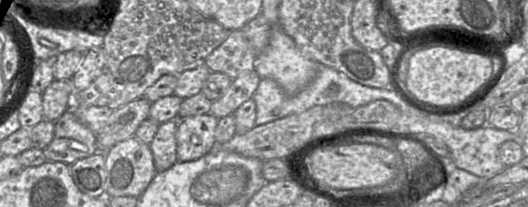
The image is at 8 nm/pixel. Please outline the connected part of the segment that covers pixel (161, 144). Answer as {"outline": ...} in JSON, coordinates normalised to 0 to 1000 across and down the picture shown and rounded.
{"outline":[[[337,580],[305,594],[282,700],[297,831],[313,826],[337,783],[333,739],[335,609]]]}

